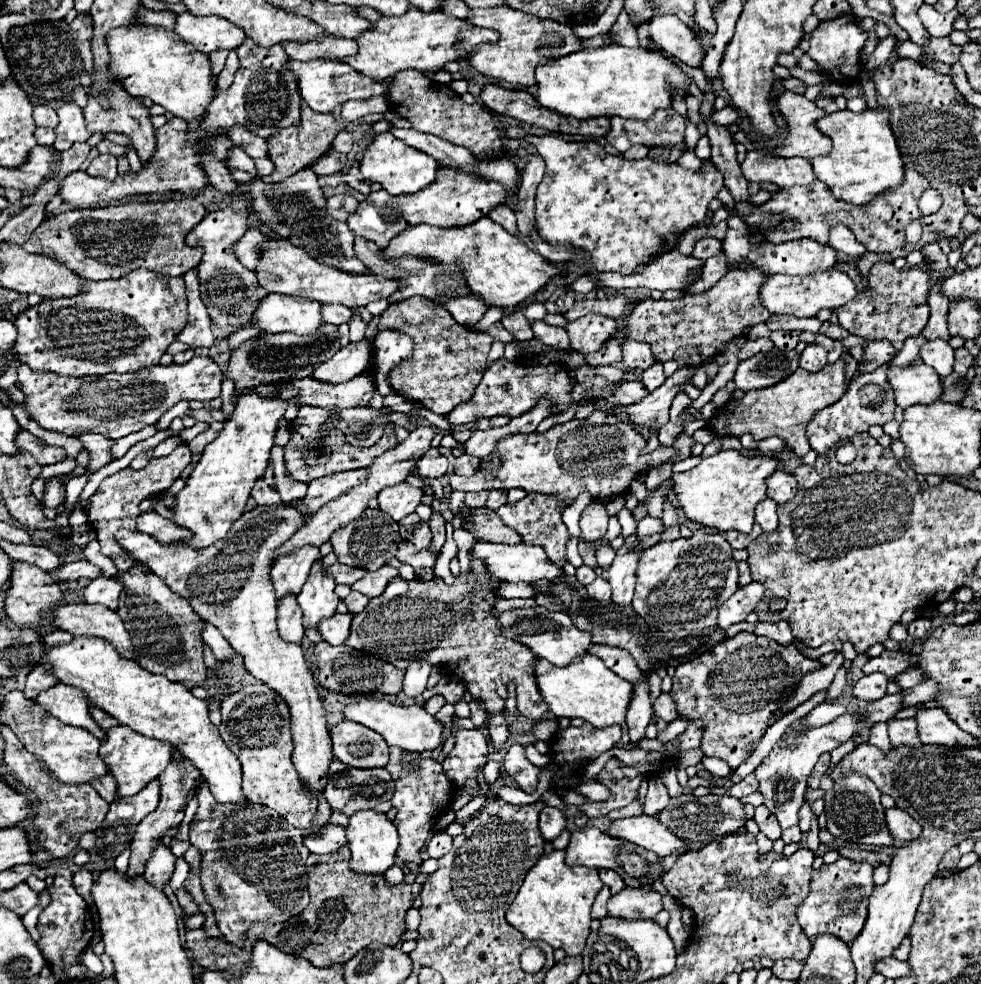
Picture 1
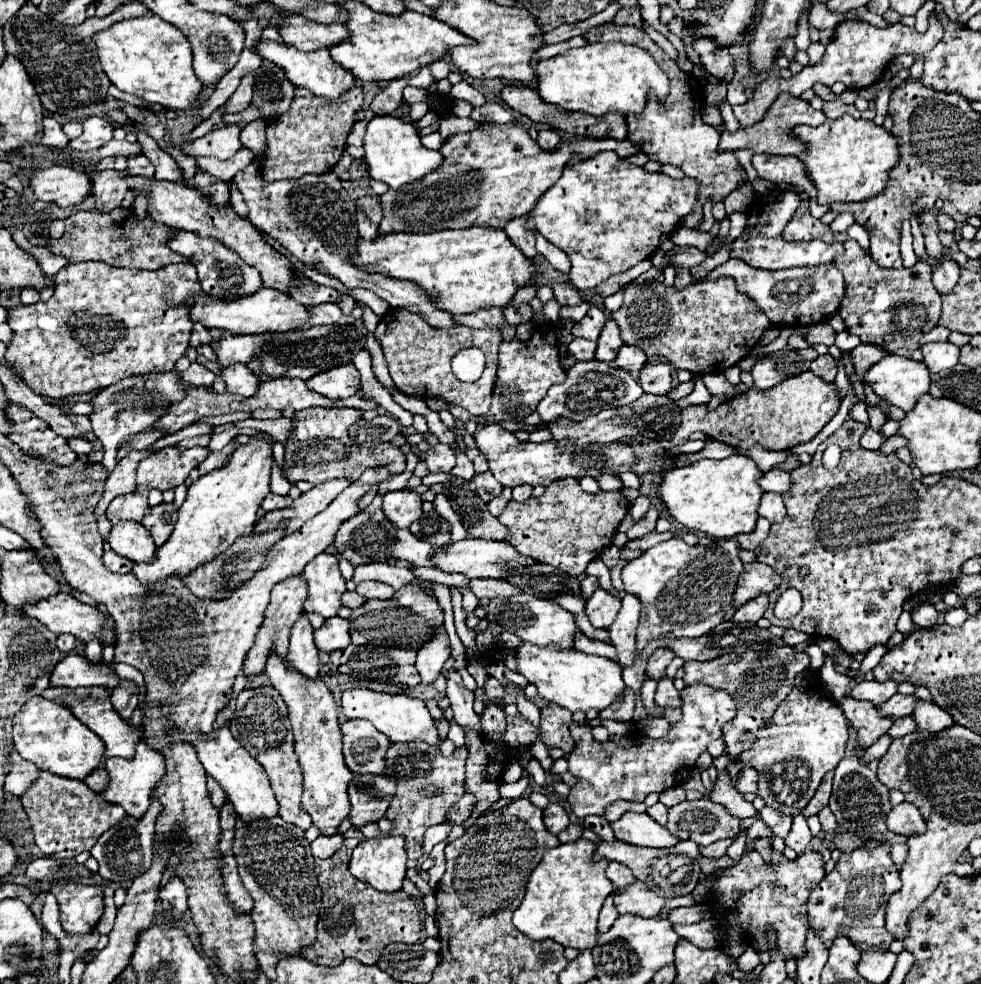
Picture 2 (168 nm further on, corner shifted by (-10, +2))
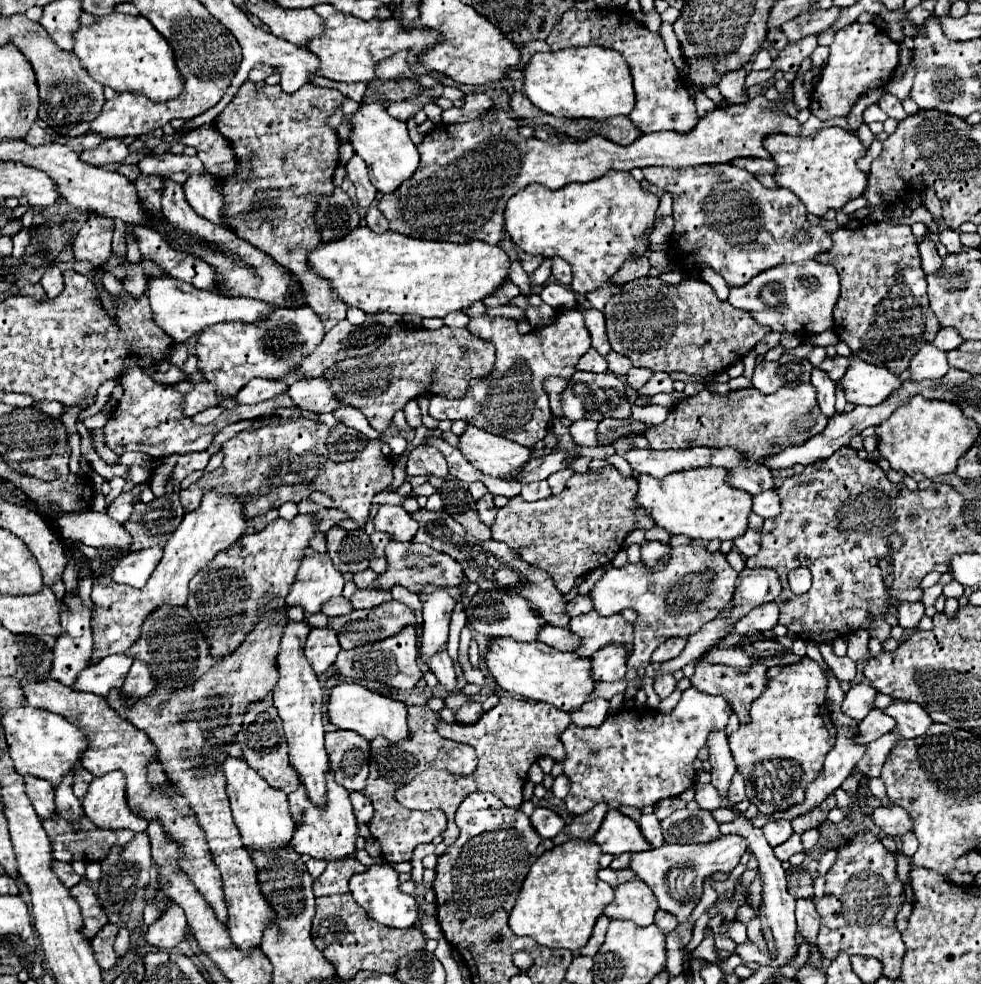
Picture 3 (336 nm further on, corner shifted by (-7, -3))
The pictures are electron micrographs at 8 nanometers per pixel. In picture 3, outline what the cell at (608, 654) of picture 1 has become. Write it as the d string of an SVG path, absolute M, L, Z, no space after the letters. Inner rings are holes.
M544 625L540 629L540 643L546 643L552 649L558 651L572 651L580 641L580 637L576 637L572 631L564 629L564 627L554 627L554 625Z

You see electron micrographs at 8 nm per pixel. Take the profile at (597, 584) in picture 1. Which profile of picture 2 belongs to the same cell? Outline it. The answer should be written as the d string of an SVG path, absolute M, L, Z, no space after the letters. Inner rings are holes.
M597 588L593 596L587 600L585 612L595 628L609 628L617 616L619 606L621 606L621 598L611 596L603 588Z

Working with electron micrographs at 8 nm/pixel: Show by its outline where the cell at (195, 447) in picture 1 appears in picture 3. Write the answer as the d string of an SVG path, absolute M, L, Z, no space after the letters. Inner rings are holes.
M310 419L298 421L278 421L264 425L260 429L242 431L238 437L222 445L224 461L212 473L204 473L202 479L192 483L188 489L180 491L180 501L184 511L194 511L200 507L204 491L218 491L218 495L236 495L244 505L244 517L254 519L264 511L278 509L282 503L300 503L308 499L312 491L326 493L336 509L344 511L360 529L366 527L372 497L384 491L392 483L392 461L382 455L381 442L370 440L366 448L353 460L346 463L332 463L328 459L326 437L328 427ZM286 485L300 485L300 489L284 489Z

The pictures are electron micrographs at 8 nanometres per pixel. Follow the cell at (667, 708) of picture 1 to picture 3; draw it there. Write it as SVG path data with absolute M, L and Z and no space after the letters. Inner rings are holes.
M668 673L668 675L658 675L658 677L654 679L654 691L660 695L660 699L666 699L674 689L676 689L676 679L674 679L672 673Z

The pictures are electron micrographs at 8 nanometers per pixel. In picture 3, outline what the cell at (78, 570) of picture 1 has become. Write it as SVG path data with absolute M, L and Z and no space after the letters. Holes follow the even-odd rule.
M152 547L152 549L144 549L144 551L130 553L126 557L120 557L120 559L116 559L116 565L114 565L110 577L114 581L130 585L130 587L144 587L150 573L160 563L162 553L164 553L162 547Z

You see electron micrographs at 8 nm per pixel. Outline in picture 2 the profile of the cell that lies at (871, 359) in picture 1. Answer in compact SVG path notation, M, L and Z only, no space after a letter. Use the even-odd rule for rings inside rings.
M859 344L853 350L853 364L855 364L855 372L857 376L863 380L867 370L879 362L881 358L885 358L887 354L883 354L883 350L879 350L879 346L867 346L867 344Z

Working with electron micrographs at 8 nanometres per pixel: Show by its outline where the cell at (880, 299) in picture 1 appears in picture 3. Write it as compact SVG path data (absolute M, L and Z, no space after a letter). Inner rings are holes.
M864 223L858 229L838 229L832 233L832 251L826 251L824 255L816 255L816 261L820 263L832 263L840 275L840 283L842 283L842 293L840 299L834 307L834 333L852 349L852 355L862 359L864 363L872 363L872 365L880 365L880 367L888 367L890 371L896 371L896 375L900 375L902 371L908 369L910 359L922 349L922 345L932 343L932 339L936 337L936 333L942 329L936 315L932 313L930 305L928 305L928 297L926 297L926 275L920 267L920 253L918 253L918 245L916 239L910 231L908 225L888 225L888 223Z

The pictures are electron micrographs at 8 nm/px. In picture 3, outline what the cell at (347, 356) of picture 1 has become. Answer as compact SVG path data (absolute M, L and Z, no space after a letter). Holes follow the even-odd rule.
M300 379L288 389L288 395L294 407L312 413L332 413L336 407L340 407L324 379Z

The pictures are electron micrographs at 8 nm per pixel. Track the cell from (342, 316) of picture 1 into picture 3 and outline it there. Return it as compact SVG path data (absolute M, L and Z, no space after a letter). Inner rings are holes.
M296 307L296 309L274 309L268 319L258 319L256 323L220 323L216 327L208 327L198 335L194 345L194 355L198 357L198 371L204 375L204 381L216 385L218 397L236 397L242 387L248 385L250 379L282 379L300 363L304 355L310 355L324 337L324 325L320 317L310 307Z

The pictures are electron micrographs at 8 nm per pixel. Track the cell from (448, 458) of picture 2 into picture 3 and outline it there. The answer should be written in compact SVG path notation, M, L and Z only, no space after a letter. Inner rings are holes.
M426 443L418 445L416 449L410 451L408 461L406 461L406 473L408 475L436 475L436 477L446 477L448 475L448 465L444 455Z

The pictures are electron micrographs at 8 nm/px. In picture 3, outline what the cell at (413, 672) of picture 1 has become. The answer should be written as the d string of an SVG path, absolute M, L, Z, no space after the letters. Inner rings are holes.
M434 591L424 601L424 637L422 637L422 661L428 663L428 659L440 651L448 641L448 625L452 611L456 607L454 597L446 591Z

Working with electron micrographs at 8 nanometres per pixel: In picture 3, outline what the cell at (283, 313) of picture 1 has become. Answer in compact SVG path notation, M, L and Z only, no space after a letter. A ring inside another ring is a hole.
M164 275L148 279L146 297L148 297L150 307L154 311L156 325L164 333L168 333L176 343L184 343L192 335L198 335L202 329L212 327L216 323L224 323L224 321L252 323L252 321L272 313L272 307L264 301L246 299L246 297L216 295L214 291L202 291L202 289L192 287L190 283L184 283L180 279L172 279L172 277L164 277Z

